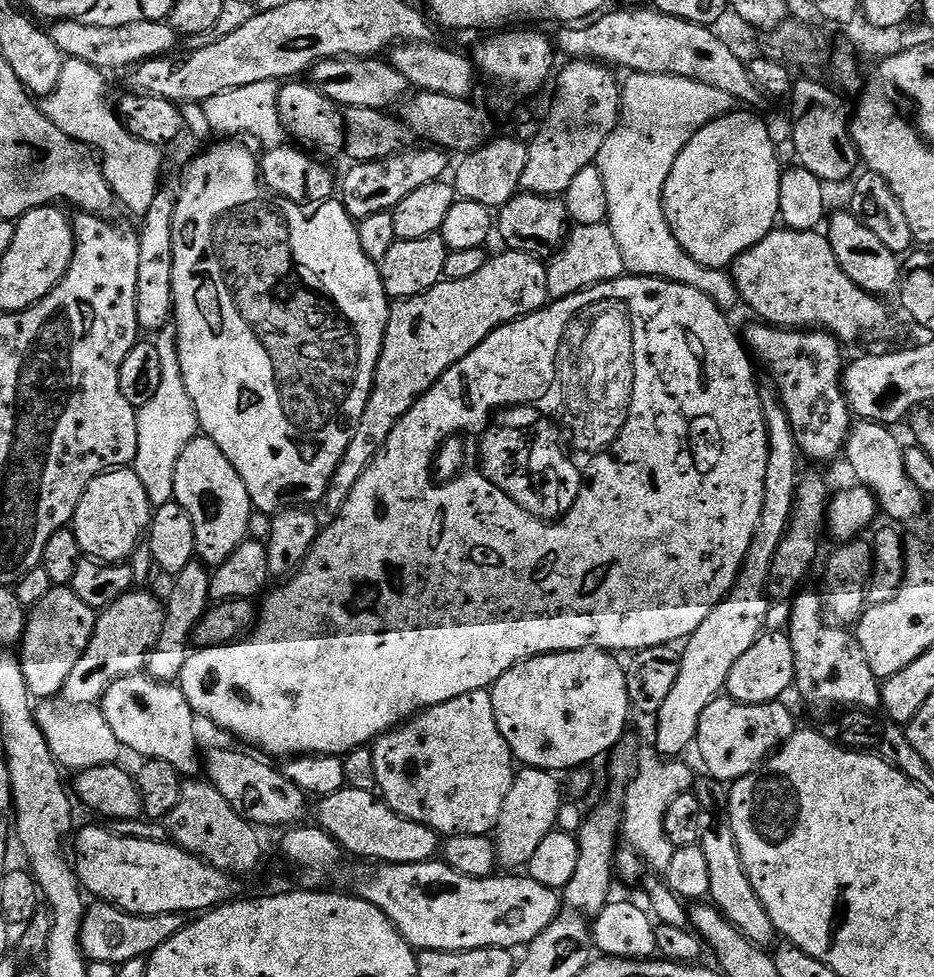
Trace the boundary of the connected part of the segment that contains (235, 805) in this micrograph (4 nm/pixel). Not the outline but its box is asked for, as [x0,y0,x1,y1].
[202,748,309,830]

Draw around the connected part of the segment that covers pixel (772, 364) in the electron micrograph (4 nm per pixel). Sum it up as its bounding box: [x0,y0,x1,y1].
[742,322,854,460]

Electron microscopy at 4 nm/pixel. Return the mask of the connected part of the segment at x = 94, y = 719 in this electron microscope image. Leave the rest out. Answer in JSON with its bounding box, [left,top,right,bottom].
[34,701,122,772]

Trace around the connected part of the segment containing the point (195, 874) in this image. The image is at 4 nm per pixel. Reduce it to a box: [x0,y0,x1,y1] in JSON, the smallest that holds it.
[76,828,233,916]

